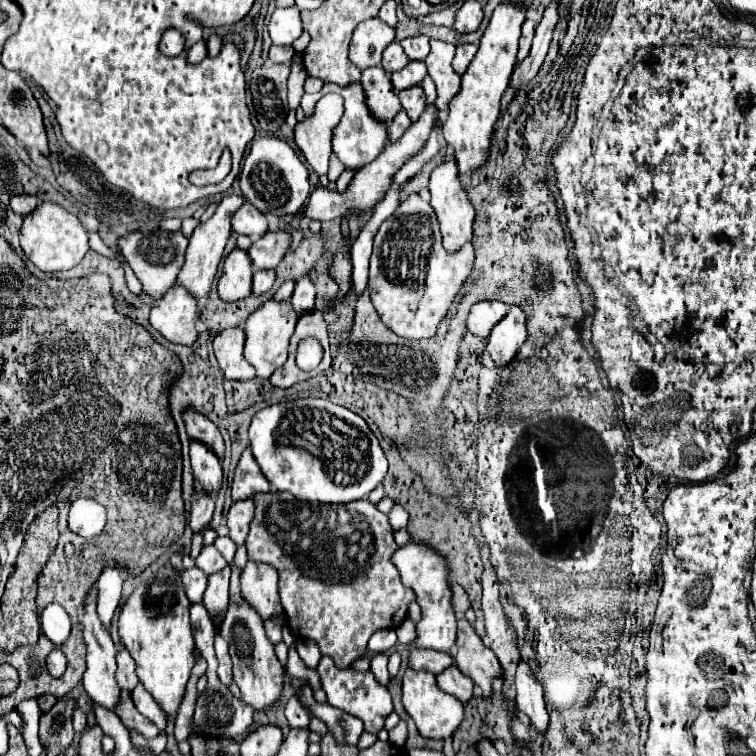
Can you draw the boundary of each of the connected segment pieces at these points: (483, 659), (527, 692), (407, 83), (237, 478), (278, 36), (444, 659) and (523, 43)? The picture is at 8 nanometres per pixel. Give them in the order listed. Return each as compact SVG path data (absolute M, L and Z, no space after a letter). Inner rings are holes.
M461 617L457 625L459 629L457 629L455 665L461 669L463 675L471 677L487 697L491 693L491 681L495 677L501 677L499 661L495 659L491 649L485 649L479 635L465 617Z
M519 661L517 673L515 673L515 691L517 691L515 695L517 709L529 717L531 727L539 735L545 735L549 727L549 713L545 709L543 689L525 661Z
M409 61L401 71L391 73L391 83L397 91L401 91L401 89L409 89L413 85L421 85L425 75L427 75L427 69L425 69L423 61Z
M249 449L243 451L241 461L235 469L233 483L231 483L231 497L233 501L251 499L255 493L267 493L271 489L269 481L259 473L259 467L255 465L255 459Z
M297 7L277 9L269 21L269 35L273 45L291 45L297 37L301 37L303 25Z
M413 647L409 651L409 663L407 667L413 671L429 671L429 673L441 673L453 663L453 657L447 653L437 653L433 649L417 649Z
M525 19L523 29L521 29L521 39L519 39L519 53L517 59L525 59L529 49L531 49L531 41L533 41L533 31L535 31L535 23L531 19Z

